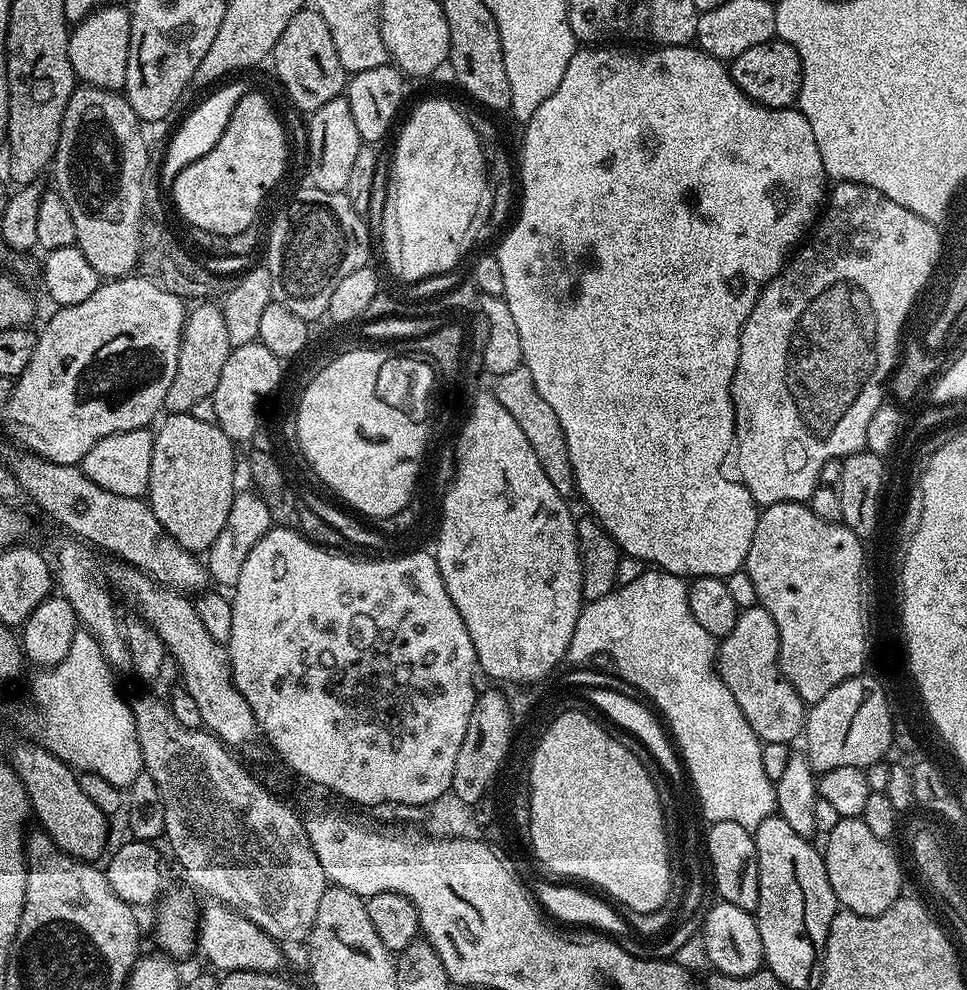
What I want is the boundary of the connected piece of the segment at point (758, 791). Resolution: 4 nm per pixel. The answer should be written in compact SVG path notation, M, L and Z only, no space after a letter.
M645 570L640 578L613 588L606 598L587 601L574 626L567 659L576 663L573 665L584 666L595 661L600 652L607 654L614 668L616 664L620 679L633 684L645 697L649 696L655 711L662 714L708 822L738 822L738 826L754 830L776 812L776 786L766 778L766 769L762 767L764 744L754 734L750 722L746 722L742 710L738 710L734 694L730 694L719 674L717 637L706 634L694 614L690 614L688 584L681 577Z

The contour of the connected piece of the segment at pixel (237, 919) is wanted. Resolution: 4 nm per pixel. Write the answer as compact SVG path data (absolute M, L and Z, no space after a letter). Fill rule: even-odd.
M209 899L207 903L198 912L198 948L201 953L204 951L205 958L213 964L211 967L217 973L281 971L280 963L284 956L280 953L281 945L277 941L250 922L250 918L238 914L220 901Z

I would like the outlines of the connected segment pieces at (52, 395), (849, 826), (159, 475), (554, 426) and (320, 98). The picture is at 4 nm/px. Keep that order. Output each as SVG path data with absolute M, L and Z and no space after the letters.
M20 375L15 379L4 415L6 430L19 443L17 445L58 465L79 465L95 445L92 441L92 420L76 420L76 396L80 396L80 392L88 392L88 388L20 388L15 384L24 384L24 377Z
M845 816L826 834L828 840L822 844L822 855L830 886L841 909L859 916L881 916L884 911L901 899L900 883L904 876L900 873L900 860L889 841L878 838L866 827L864 819Z
M174 412L159 421L160 429L155 429L152 437L152 461L146 499L154 510L154 518L173 538L193 554L207 553L230 515L230 506L238 493L236 486L236 452L234 441L226 438L216 423L202 422L190 412Z
M521 366L510 370L510 374L502 374L495 384L494 395L498 402L502 402L502 406L506 406L506 410L510 410L514 422L522 426L522 434L526 434L530 447L538 457L538 466L542 466L546 478L550 478L554 490L558 490L566 498L571 497L576 492L576 479L566 446L566 434L562 434L562 422L558 422L558 414L554 414L554 409L546 402L546 398L538 394L528 367Z
M306 6L294 14L294 18L290 18L286 30L282 30L282 38L278 38L274 46L270 64L276 67L276 76L288 91L289 98L305 114L316 112L345 91L346 73L342 61L338 59L338 49L334 46L330 26L326 26L322 14L318 14L311 6Z

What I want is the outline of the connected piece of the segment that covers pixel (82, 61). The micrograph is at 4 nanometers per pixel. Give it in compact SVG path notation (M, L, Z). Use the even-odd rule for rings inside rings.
M112 2L96 9L71 29L68 37L70 66L77 81L90 88L123 89L126 82L126 62L130 58L130 12Z

